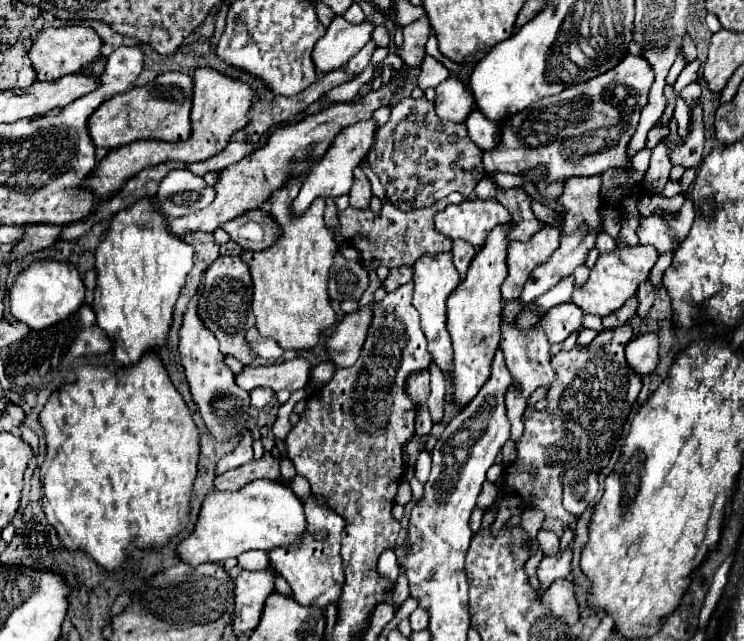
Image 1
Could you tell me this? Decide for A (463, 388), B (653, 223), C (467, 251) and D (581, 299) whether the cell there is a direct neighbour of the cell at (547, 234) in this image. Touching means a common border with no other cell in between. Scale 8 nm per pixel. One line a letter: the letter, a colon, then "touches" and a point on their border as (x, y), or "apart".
A: touches (507, 272)
B: apart
C: apart
D: apart

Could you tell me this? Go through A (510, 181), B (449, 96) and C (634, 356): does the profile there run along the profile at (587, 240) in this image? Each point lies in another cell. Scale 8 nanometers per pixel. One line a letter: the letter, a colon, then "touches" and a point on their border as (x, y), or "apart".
A: apart
B: apart
C: apart

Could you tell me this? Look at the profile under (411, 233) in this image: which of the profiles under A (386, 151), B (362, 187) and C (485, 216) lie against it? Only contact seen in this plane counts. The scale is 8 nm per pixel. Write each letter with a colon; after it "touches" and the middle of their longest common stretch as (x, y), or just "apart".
A: touches (423, 206)
B: touches (359, 208)
C: touches (440, 211)

